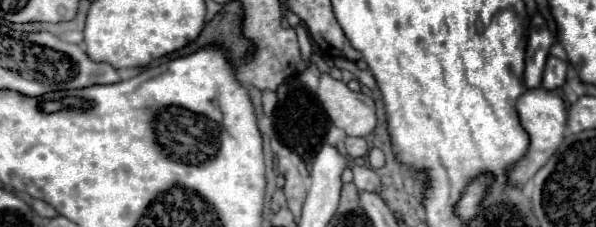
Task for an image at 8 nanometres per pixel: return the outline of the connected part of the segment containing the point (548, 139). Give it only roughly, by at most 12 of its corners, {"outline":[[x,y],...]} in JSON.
{"outline":[[526,89],[518,109],[530,149],[508,179],[522,187],[562,143],[566,105]]}

